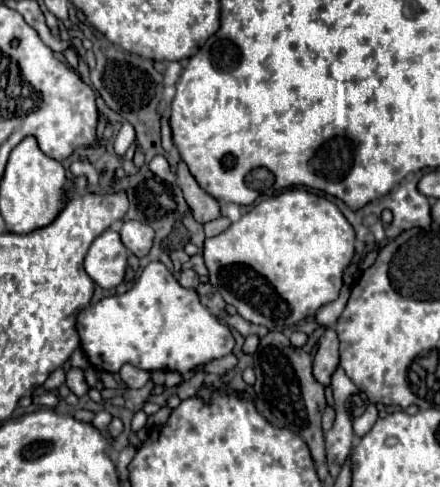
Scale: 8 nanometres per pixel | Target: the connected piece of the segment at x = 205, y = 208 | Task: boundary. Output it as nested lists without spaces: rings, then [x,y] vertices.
[[[183,161],[177,167],[177,179],[179,179],[179,187],[181,187],[185,201],[191,207],[197,223],[209,223],[213,219],[221,217],[221,207],[219,207],[217,199],[213,199],[209,193],[205,193],[197,185],[197,181],[193,179],[193,175],[189,173],[189,169]]]

